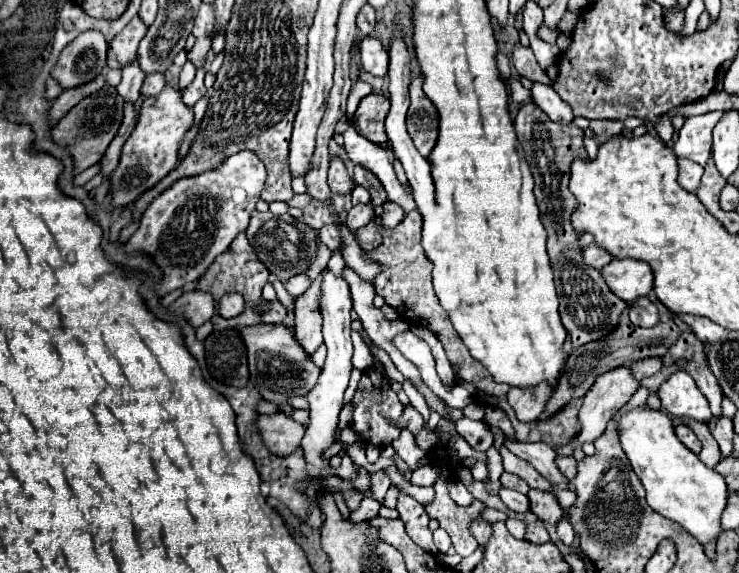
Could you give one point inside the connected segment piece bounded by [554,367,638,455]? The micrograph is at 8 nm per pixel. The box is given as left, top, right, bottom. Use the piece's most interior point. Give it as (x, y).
(611, 390)

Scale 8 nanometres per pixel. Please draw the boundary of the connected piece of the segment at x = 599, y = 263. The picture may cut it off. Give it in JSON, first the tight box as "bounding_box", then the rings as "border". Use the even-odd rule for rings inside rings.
{"bounding_box":[582,245,612,269],"border":[[[596,245],[584,247],[582,257],[584,257],[584,263],[594,269],[602,269],[606,263],[612,261],[612,255],[608,251],[602,251],[602,247],[596,247]]]}

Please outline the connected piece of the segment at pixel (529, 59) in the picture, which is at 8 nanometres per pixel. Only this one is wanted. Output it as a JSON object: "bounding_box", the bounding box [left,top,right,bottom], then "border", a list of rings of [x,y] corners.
{"bounding_box":[512,43,550,83],"border":[[[516,43],[514,45],[514,53],[512,53],[512,63],[516,67],[516,71],[524,77],[528,77],[530,81],[542,81],[542,83],[550,83],[550,77],[546,75],[546,71],[538,65],[536,57],[534,57],[534,51],[528,47],[528,45],[522,45],[522,43]]]}

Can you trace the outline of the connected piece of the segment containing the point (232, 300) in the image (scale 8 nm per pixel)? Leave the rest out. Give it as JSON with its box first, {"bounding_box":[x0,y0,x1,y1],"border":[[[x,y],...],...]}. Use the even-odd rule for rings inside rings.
{"bounding_box":[220,293,244,317],"border":[[[230,293],[230,295],[224,295],[220,299],[220,315],[222,317],[234,317],[234,315],[240,315],[242,311],[244,311],[244,299],[242,299],[242,295]]]}

